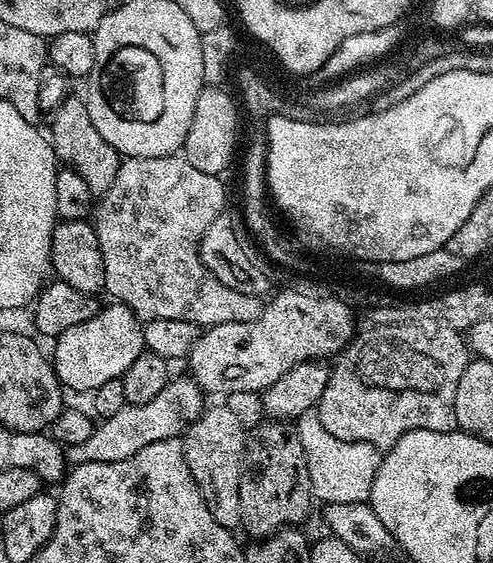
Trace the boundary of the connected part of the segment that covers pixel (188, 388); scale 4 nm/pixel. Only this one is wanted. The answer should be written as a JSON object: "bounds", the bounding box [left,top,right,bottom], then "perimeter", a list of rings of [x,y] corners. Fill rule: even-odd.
{"bounds":[65,376,205,466],"perimeter":[[[172,376],[167,382],[167,386],[157,394],[149,403],[141,403],[140,405],[126,405],[121,411],[117,411],[117,415],[109,415],[102,418],[96,424],[93,435],[89,435],[89,439],[85,439],[85,443],[77,443],[76,445],[66,446],[65,452],[67,460],[72,466],[84,465],[87,461],[93,463],[117,463],[121,459],[129,459],[129,455],[137,455],[137,451],[141,451],[141,447],[149,447],[149,443],[161,443],[161,439],[173,439],[187,432],[187,426],[196,421],[205,408],[205,394],[196,381],[192,381],[190,376],[183,377]]]}

